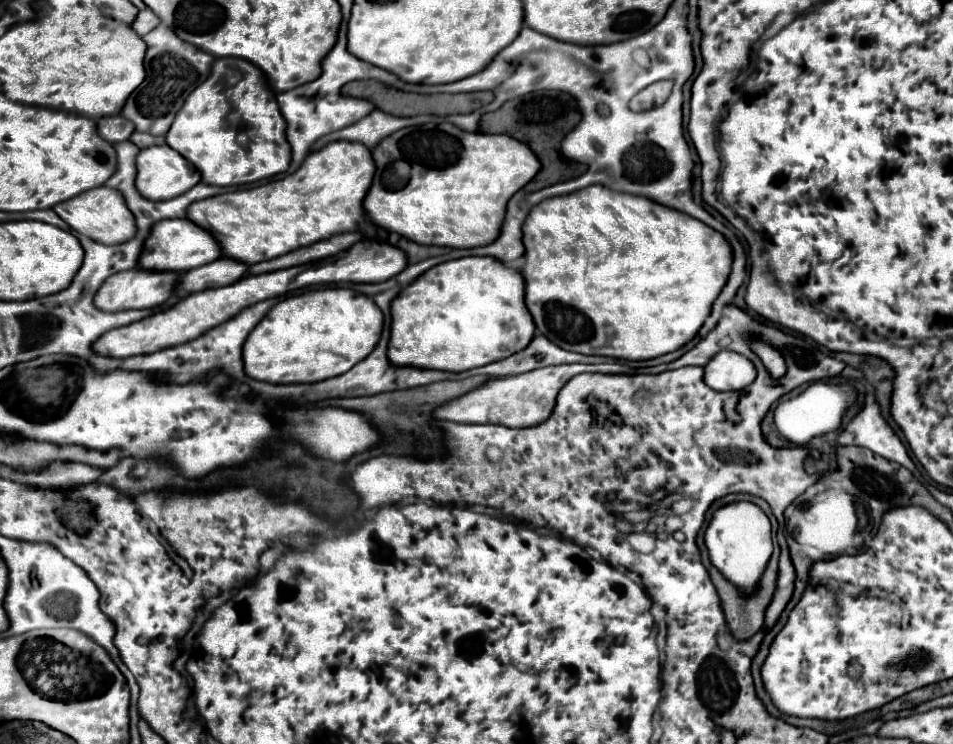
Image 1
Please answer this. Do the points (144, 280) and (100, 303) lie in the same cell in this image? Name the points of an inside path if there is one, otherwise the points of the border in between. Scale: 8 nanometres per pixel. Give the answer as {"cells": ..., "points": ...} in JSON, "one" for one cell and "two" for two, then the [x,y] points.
{"cells":"one","points":[[110,306]]}

